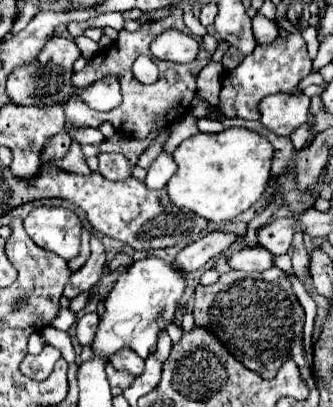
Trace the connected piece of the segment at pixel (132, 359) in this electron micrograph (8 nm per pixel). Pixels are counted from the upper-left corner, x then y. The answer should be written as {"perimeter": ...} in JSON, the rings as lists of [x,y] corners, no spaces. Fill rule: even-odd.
{"perimeter":[[[121,349],[121,353],[113,353],[113,357],[109,357],[111,365],[115,369],[125,369],[125,371],[131,371],[135,377],[139,377],[143,373],[143,359],[133,353],[133,349]]]}

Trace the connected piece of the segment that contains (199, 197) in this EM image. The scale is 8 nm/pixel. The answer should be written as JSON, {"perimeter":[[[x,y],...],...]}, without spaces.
{"perimeter":[[[233,127],[221,133],[197,133],[189,137],[175,149],[173,159],[177,171],[167,183],[173,205],[189,209],[211,223],[225,223],[261,199],[269,183],[273,145],[259,133]]]}

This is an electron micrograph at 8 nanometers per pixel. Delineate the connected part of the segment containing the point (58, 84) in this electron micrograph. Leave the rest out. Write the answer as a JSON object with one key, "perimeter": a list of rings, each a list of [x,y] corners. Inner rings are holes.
{"perimeter":[[[51,37],[37,55],[39,61],[33,61],[33,65],[25,65],[25,69],[13,69],[7,77],[7,93],[9,101],[13,105],[59,105],[65,103],[73,93],[79,95],[79,89],[73,89],[73,63],[81,57],[79,47],[75,45],[73,39],[65,37]]]}

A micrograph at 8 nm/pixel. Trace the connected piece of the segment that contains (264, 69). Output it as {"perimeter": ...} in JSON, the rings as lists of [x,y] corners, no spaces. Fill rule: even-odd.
{"perimeter":[[[291,33],[289,37],[277,37],[269,45],[257,45],[255,51],[251,55],[247,55],[245,59],[239,49],[229,47],[229,51],[225,53],[221,63],[227,73],[223,75],[223,89],[219,95],[217,109],[225,117],[241,117],[241,119],[249,119],[249,121],[259,119],[257,105],[263,97],[273,95],[273,93],[291,93],[311,73],[311,65],[313,65],[307,55],[307,45],[305,45],[301,33]]]}

